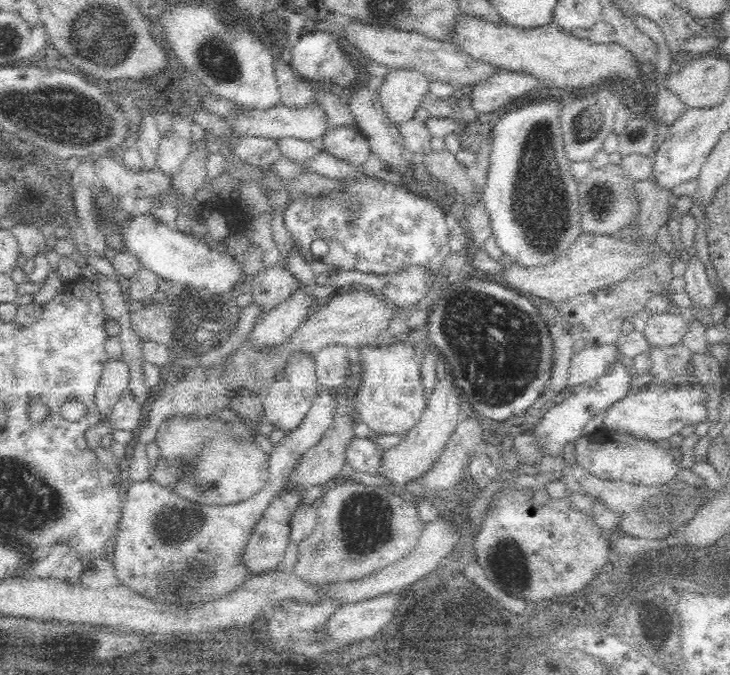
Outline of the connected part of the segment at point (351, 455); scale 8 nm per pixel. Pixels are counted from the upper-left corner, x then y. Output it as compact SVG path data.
M354 437L344 446L344 460L354 471L372 472L378 466L378 458L383 448L379 448L371 439Z

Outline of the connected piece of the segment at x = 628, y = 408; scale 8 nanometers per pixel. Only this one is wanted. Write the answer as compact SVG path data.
M653 381L630 391L608 406L601 414L602 428L638 439L667 442L670 436L679 434L689 423L698 424L700 420L707 418L706 396L706 391L697 381L675 384Z

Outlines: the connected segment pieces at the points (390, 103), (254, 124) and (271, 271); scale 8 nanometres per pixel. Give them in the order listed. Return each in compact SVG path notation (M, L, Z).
M413 66L391 67L381 81L381 104L395 125L414 117L430 84L422 71Z
M306 102L304 106L288 107L282 104L274 105L266 110L248 109L243 115L240 115L231 127L236 130L240 136L247 134L250 136L264 136L270 139L282 138L282 136L293 136L305 141L315 141L322 139L328 128L328 115L326 109L320 102Z
M279 261L271 268L261 271L250 284L254 302L264 311L270 311L292 298L303 284Z

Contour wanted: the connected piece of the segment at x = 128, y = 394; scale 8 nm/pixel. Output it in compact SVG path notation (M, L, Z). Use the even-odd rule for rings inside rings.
M126 388L120 392L120 398L116 400L110 414L106 416L108 425L112 429L128 430L136 433L139 424L142 422L142 406L136 402L133 392Z

